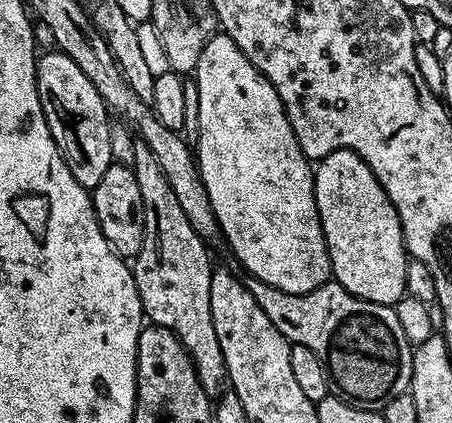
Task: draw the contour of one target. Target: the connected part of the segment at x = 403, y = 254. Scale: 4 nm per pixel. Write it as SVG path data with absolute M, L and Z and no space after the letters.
M337 150L313 168L315 174L315 201L321 218L321 226L327 243L327 253L331 259L331 276L334 283L354 296L369 302L394 306L405 295L405 270L409 253L403 241L401 218L381 182L369 170L369 166L353 150Z

